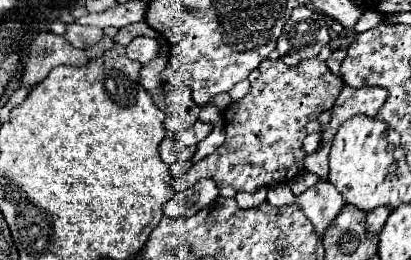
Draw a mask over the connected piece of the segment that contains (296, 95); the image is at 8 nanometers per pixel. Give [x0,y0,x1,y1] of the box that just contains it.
[175,57,343,193]

